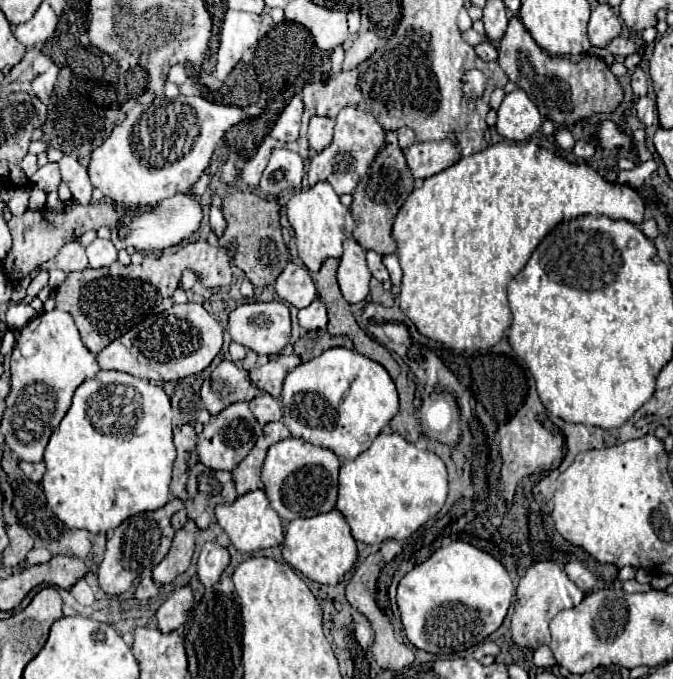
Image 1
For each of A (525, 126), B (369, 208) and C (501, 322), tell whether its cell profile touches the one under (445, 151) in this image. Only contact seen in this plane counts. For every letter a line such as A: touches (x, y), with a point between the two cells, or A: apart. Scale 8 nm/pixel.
A: apart
B: touches (407, 165)
C: touches (443, 168)

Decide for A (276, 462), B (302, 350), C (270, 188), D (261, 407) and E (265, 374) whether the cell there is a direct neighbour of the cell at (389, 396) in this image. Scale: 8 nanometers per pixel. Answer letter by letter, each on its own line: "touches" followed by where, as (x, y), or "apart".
A: touches (317, 446)
B: touches (326, 350)
C: apart
D: touches (282, 408)
E: touches (284, 378)

